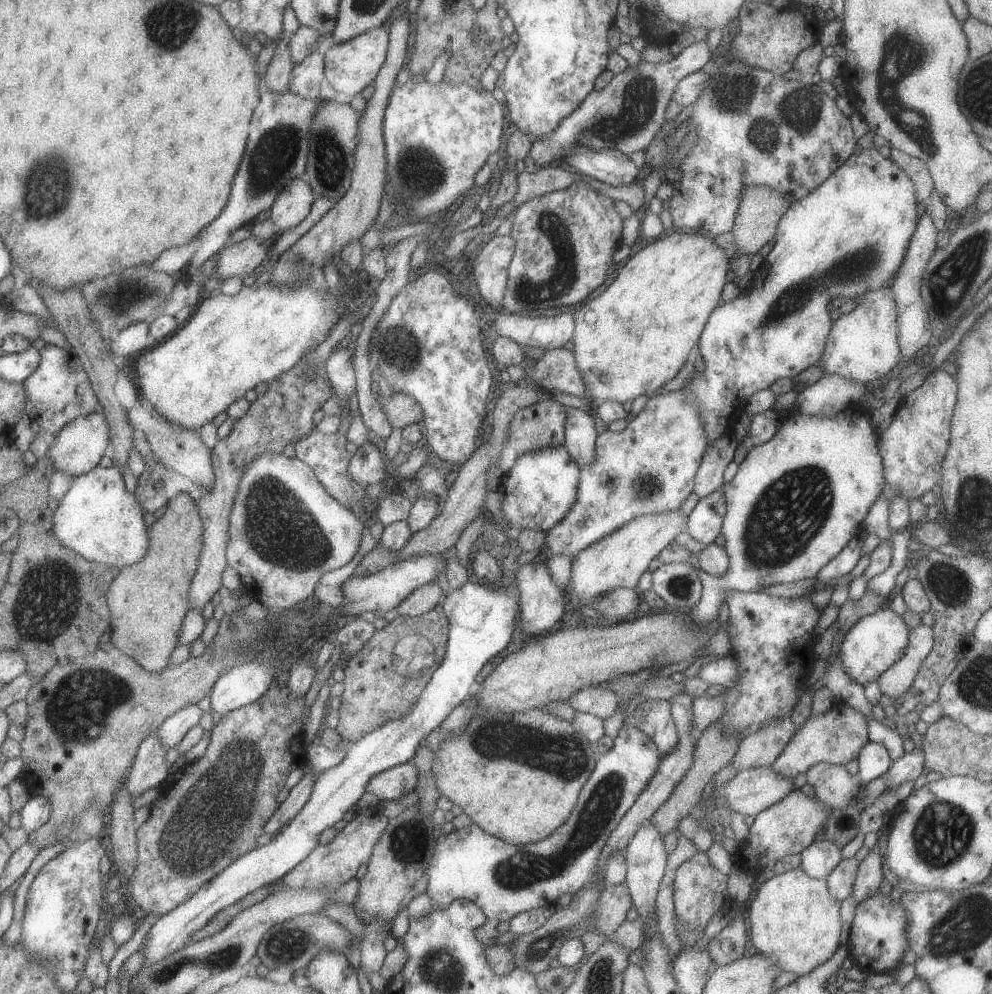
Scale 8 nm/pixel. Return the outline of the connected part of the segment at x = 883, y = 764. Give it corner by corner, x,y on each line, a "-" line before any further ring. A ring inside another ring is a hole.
868,741
857,758
859,760
858,777
864,784
878,778
892,766
893,760
882,743

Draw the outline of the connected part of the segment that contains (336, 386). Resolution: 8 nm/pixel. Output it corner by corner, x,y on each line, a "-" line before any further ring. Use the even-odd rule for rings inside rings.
341,344
334,348
325,362
327,377
333,388
334,396
350,396
357,386
355,368
352,362
352,353

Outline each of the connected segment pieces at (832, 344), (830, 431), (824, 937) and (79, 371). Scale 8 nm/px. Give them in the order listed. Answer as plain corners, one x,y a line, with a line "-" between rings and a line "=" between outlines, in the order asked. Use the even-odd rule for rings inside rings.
891,284
881,289
866,291
856,299
859,300
859,304
855,310
833,321
820,361
824,367
824,374
840,375
862,382
869,388
872,380
886,380
900,365
897,302
891,292
=
850,406
831,417
808,416
791,409
782,414
781,425
764,444
751,448
730,483
723,483
727,513
721,533
725,538
730,564
725,575
709,575
694,568
703,582
698,604
686,614
701,627
718,619
718,608
732,591
758,592
760,587
817,578
817,574
854,536
862,532
868,509
885,486
883,458
878,446
878,433
863,415
856,415
=
801,866
779,875
768,875
750,904
748,914
750,940
760,953
771,954
782,972
790,971
799,977
804,976
824,964
841,945
840,905
839,900
830,896
827,880
812,878
=
46,344
41,350
43,359
40,368
26,382
29,392
28,414
38,422
47,435
55,437
82,415
102,412
103,404
94,388
91,376
82,358
57,344

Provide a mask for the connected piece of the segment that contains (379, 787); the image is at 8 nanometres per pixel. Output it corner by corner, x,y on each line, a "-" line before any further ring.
413,760
374,775
366,791
374,793
381,800
395,800
414,792
419,781
419,772

